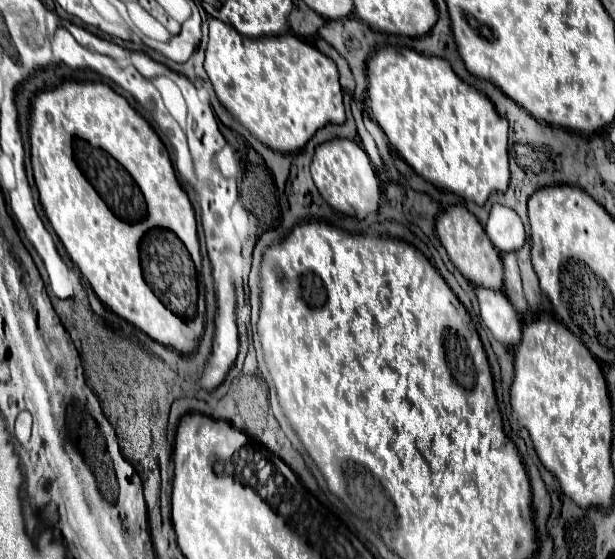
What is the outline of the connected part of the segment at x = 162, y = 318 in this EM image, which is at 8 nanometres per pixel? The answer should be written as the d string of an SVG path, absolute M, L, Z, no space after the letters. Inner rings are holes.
M65 81L53 89L39 91L31 101L31 159L35 183L39 189L39 199L45 209L45 215L65 245L71 261L79 267L81 275L91 283L97 297L111 307L125 321L147 333L151 339L179 351L189 353L197 347L199 337L183 335L183 327L175 327L175 323L183 323L183 319L171 319L171 311L157 301L157 297L143 279L141 261L139 261L139 239L151 227L171 229L189 249L195 267L201 267L199 255L199 239L197 239L197 221L191 207L191 201L183 187L177 181L175 169L171 167L169 153L151 125L127 103L125 97L115 93L105 83L79 83Z

